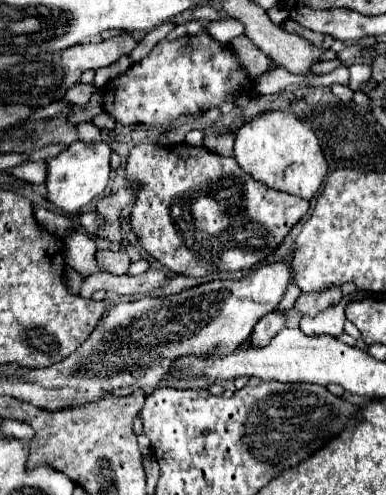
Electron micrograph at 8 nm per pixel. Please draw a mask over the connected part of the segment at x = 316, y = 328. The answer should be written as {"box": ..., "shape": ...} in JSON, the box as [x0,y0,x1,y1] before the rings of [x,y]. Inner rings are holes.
{"box":[299,297,349,337],"shape":[[[343,297],[339,301],[339,305],[317,313],[315,317],[301,317],[301,325],[299,329],[305,335],[333,335],[339,337],[343,333],[343,323],[345,323],[345,305],[349,303],[349,297]]]}

